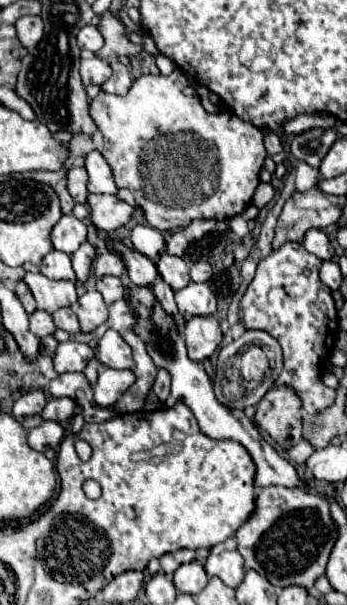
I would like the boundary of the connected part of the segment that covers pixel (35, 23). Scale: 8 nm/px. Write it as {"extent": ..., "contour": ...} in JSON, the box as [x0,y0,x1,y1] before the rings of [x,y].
{"extent":[16,16,44,50],"contour":[[[26,16],[16,22],[16,30],[18,30],[18,40],[22,42],[22,46],[28,50],[34,50],[34,46],[40,42],[44,34],[44,24],[40,16]]]}

